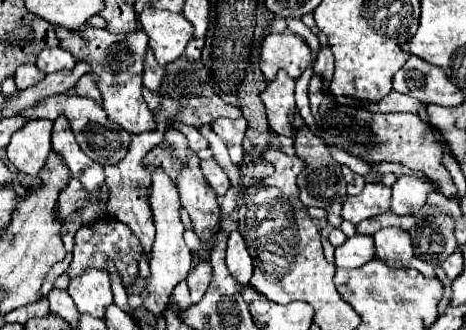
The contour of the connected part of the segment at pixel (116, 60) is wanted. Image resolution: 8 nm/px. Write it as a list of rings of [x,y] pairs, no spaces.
[[[56,28],[60,46],[76,60],[86,60],[92,64],[92,70],[100,78],[100,94],[102,94],[102,108],[106,110],[108,118],[124,128],[130,134],[140,134],[140,132],[150,132],[156,130],[156,122],[152,112],[148,110],[144,96],[142,96],[142,68],[144,68],[144,54],[148,48],[148,36],[144,30],[128,32],[128,34],[112,34],[108,30],[100,28],[84,28],[84,38],[76,32],[68,32],[64,28]]]

